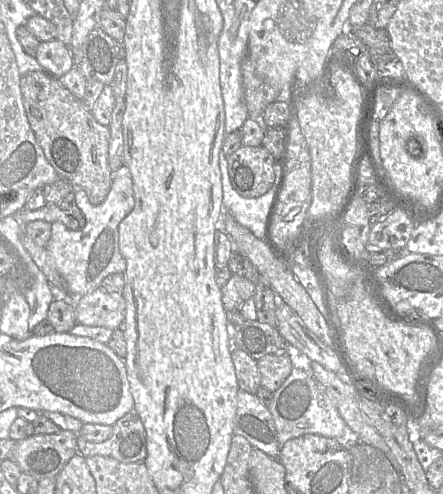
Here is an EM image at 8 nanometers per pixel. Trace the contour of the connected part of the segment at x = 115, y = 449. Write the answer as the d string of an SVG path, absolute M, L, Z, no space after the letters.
M135 408L113 425L113 433L104 442L91 442L77 436L77 453L85 458L100 455L121 463L144 462L147 456L146 431Z

